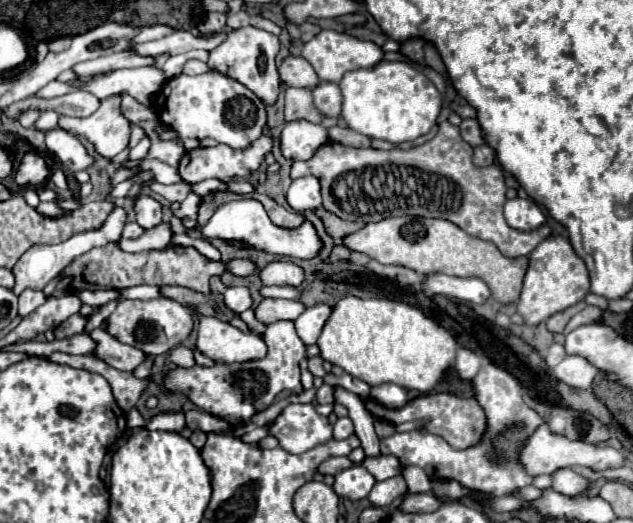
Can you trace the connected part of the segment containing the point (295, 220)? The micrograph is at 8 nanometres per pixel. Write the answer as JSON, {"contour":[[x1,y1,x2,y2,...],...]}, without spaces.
{"contour":[[253,193,251,197,255,197,257,201,261,201,261,203,265,205,265,209,267,209,271,221,273,221,275,225,279,225,279,227,293,229,293,227,299,227,299,225,305,221,301,213,295,213,295,211,287,211,287,209,283,209,281,205,277,205,277,203,275,203,271,197,267,197,267,195]]}

